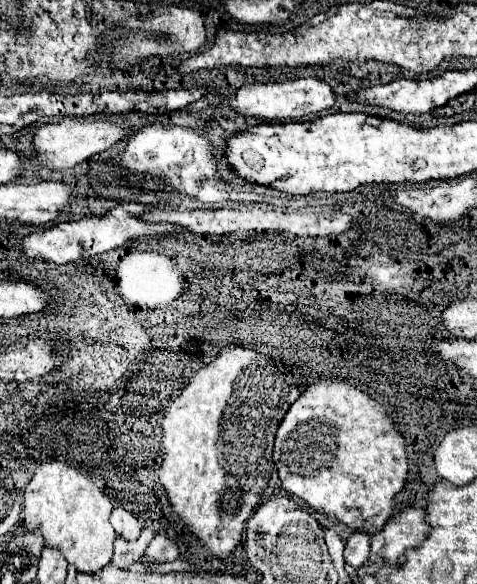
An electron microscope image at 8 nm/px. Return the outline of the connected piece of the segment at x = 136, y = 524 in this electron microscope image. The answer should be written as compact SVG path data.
M113 508L113 520L111 520L115 532L119 532L127 540L135 540L141 534L143 516L131 516L127 508Z

